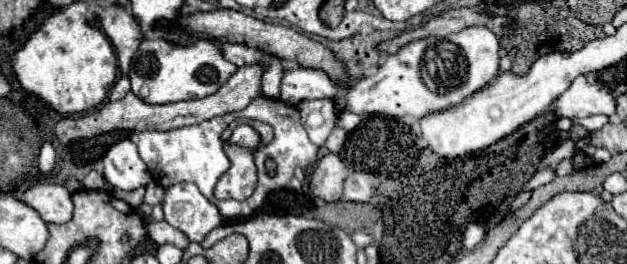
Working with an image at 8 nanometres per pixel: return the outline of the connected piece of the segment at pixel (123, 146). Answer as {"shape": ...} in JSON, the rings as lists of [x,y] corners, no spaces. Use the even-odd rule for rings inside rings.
{"shape":[[[122,139],[108,149],[104,157],[104,177],[112,187],[122,191],[134,191],[152,181],[146,163],[140,159],[138,149],[130,139]]]}

